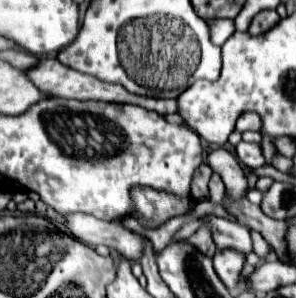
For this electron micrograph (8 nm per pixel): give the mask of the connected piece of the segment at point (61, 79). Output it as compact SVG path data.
M40 57L40 63L28 71L28 77L32 77L32 81L36 81L36 85L40 85L40 89L44 89L44 93L52 93L52 97L64 97L64 99L80 99L80 101L108 101L108 103L132 103L132 105L140 105L146 107L150 111L156 111L160 115L168 115L168 113L176 113L176 99L154 99L154 97L142 97L142 95L134 95L128 93L122 85L118 83L108 83L108 81L100 81L92 75L68 69L66 65L60 65L60 61L56 61L56 57Z

